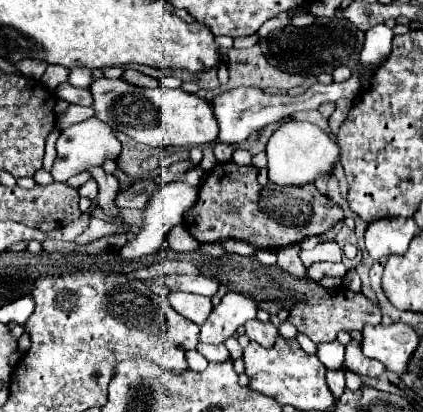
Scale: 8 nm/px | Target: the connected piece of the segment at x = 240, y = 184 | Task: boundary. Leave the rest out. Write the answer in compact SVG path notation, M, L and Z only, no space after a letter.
M229 162L229 172L225 170L225 164L217 164L217 168L211 170L211 174L205 178L199 190L199 200L185 214L185 226L197 242L221 242L233 238L243 240L255 248L279 250L287 244L299 244L309 236L321 236L327 230L331 230L339 220L343 220L341 206L337 206L331 198L323 196L315 186L305 186L303 190L299 188L275 190L275 186L259 186L257 174L259 174L257 168L237 166L233 162Z

